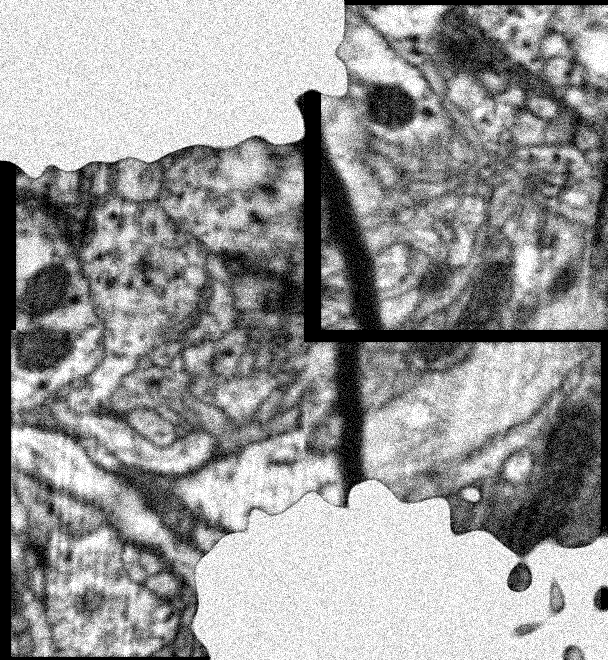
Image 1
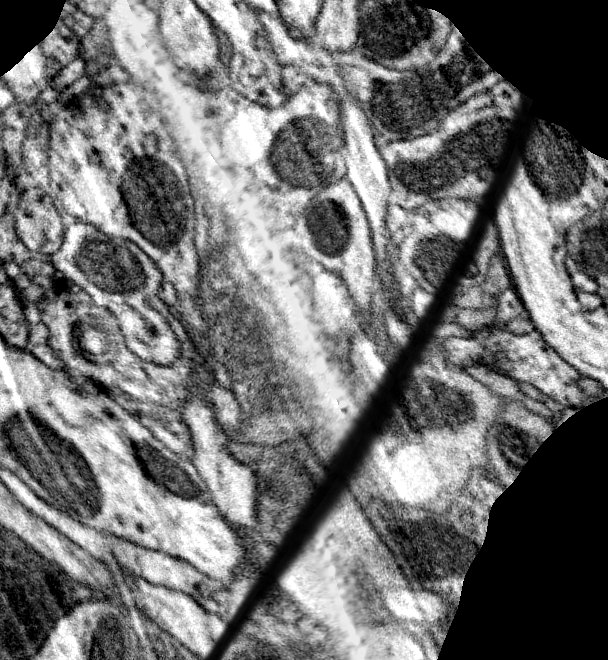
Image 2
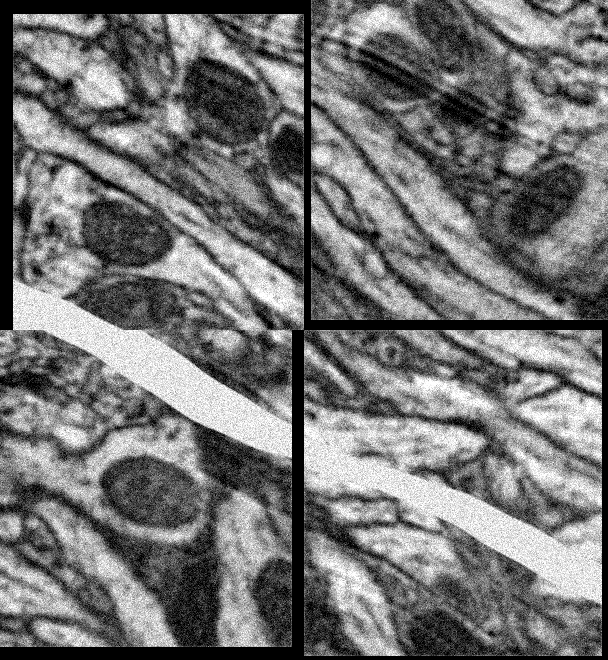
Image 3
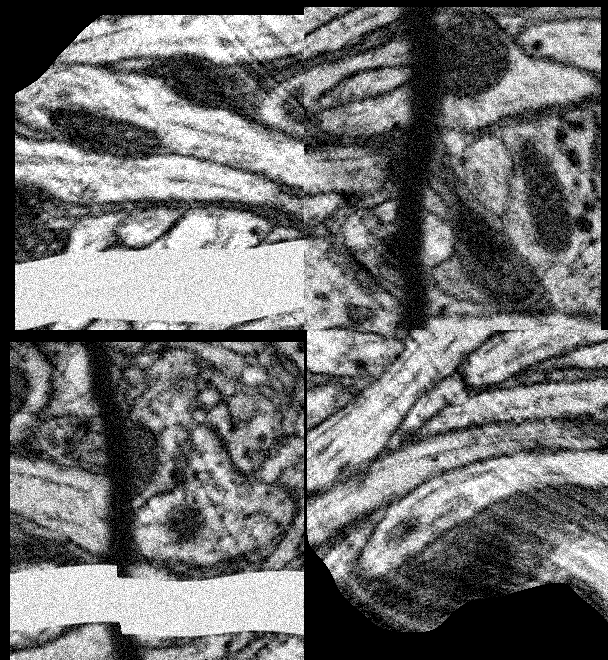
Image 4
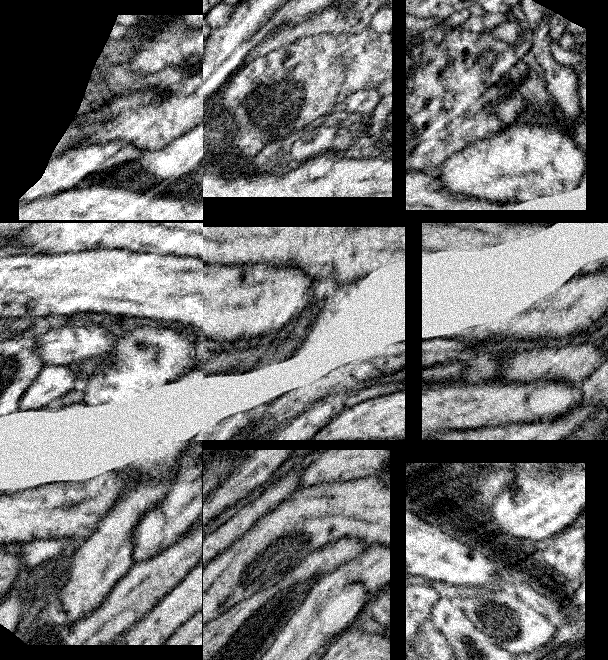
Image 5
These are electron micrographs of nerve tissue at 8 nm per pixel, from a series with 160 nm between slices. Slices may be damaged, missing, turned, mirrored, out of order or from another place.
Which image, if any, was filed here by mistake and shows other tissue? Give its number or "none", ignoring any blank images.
none

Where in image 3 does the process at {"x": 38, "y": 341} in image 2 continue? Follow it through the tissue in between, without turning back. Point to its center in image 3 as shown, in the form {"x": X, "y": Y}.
{"x": 120, "y": 413}

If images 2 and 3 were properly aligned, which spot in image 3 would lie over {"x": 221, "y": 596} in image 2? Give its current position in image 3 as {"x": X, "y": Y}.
{"x": 383, "y": 499}

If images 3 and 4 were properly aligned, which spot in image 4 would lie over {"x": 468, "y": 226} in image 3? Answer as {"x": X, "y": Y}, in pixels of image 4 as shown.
{"x": 592, "y": 478}

